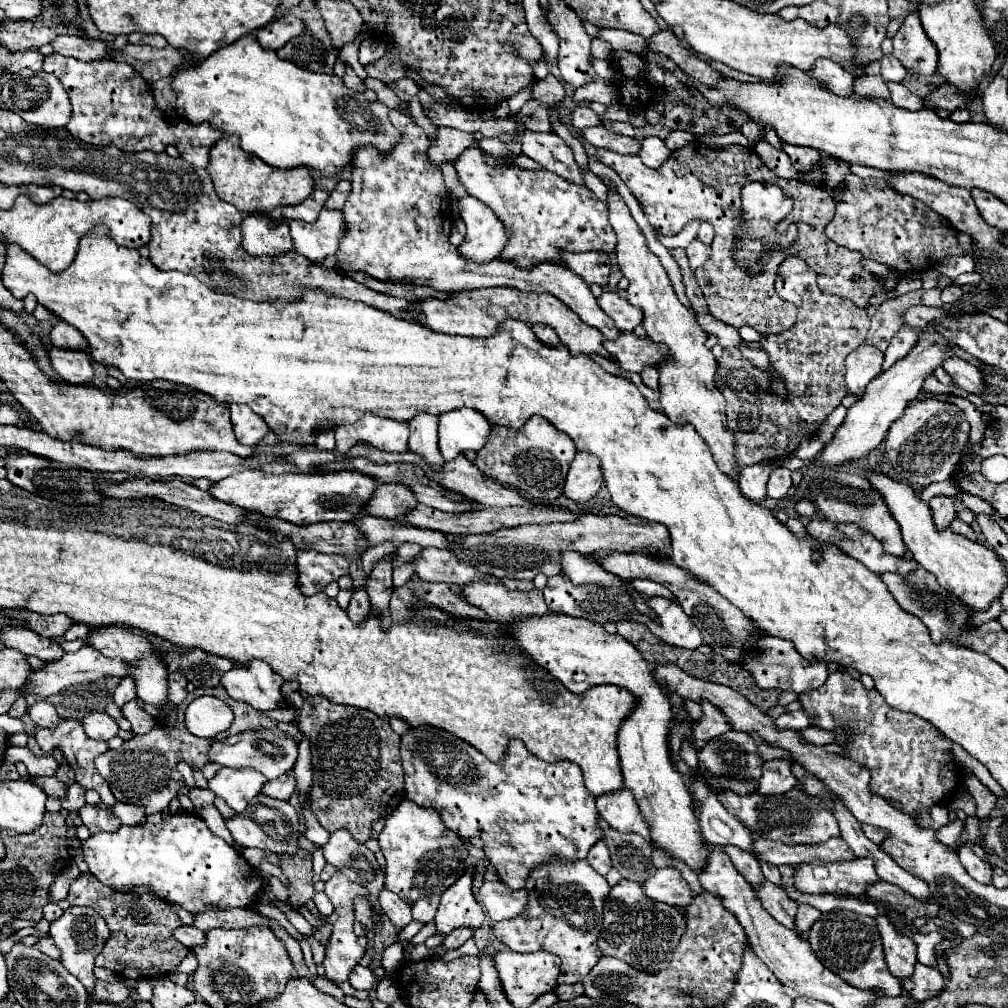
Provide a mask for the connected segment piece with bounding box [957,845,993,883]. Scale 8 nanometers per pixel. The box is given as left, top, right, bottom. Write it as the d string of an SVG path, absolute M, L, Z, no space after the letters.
M963 845L963 847L957 851L957 855L959 855L963 867L967 869L967 873L969 873L973 879L977 879L979 883L991 883L991 875L993 875L991 865L989 865L987 861L979 859L979 857L971 851L969 845Z

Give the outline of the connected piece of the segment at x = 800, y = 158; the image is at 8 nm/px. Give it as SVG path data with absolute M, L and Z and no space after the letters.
M783 143L783 151L791 157L795 169L797 169L799 173L811 171L811 167L817 165L819 159L821 159L821 153L815 151L815 149L811 149L811 147L797 147L797 145L787 145L787 143Z

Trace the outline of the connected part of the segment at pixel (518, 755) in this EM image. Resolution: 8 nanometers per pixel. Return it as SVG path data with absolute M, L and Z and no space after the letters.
M419 725L409 727L407 733L401 735L401 759L405 771L405 797L421 807L439 811L445 827L459 837L481 837L485 841L487 861L497 869L501 883L513 889L523 889L531 869L547 863L553 855L565 859L587 857L587 851L603 835L597 825L599 813L595 807L595 795L585 789L579 765L567 759L559 763L541 761L527 751L521 739L511 739L503 759L493 763L459 737L431 725Z

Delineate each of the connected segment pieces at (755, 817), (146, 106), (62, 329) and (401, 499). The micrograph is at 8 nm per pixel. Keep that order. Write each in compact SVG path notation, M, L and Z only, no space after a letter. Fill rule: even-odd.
M791 789L785 795L737 795L735 791L717 791L719 803L737 817L755 837L781 841L785 845L803 845L803 843L821 843L831 837L839 837L839 827L835 817L829 813L829 807L819 797L809 797L801 789Z
M51 53L43 61L43 71L53 73L65 87L71 99L71 119L67 123L67 131L73 137L97 147L115 145L121 151L165 151L167 145L175 145L180 156L195 165L207 167L209 151L223 135L217 129L211 129L207 123L191 125L189 121L181 121L175 127L167 125L167 117L155 109L153 103L153 89L149 85L147 95L147 81L127 63L115 63L111 59L97 59L85 63L75 57L63 57L59 53ZM213 133L213 137L211 137Z
M59 321L51 329L51 343L59 349L87 349L87 341L83 339L83 335L65 321Z
M381 483L363 513L395 519L399 515L407 515L411 507L417 507L411 487L405 487L405 483Z

